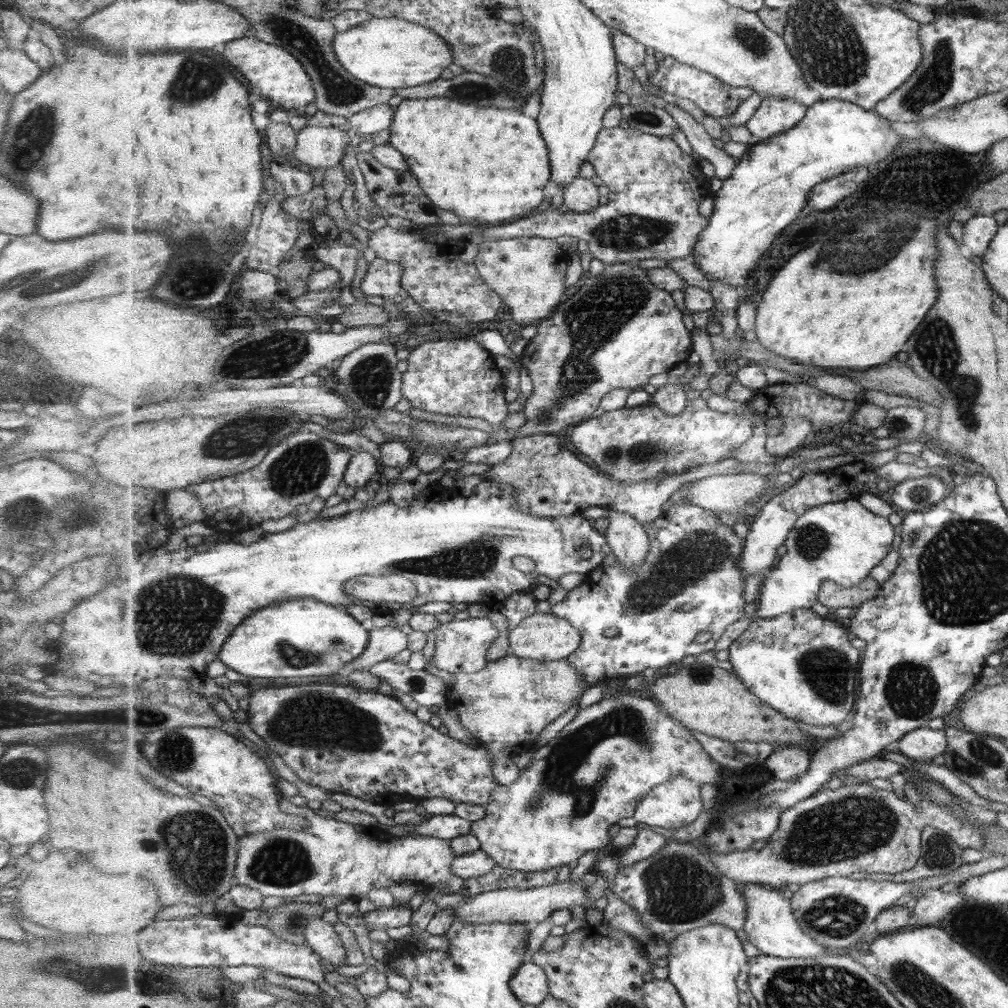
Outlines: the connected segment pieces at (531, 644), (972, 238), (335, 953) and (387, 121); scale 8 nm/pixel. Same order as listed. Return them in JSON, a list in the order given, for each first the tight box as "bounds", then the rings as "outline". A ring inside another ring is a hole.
[{"bounds":[509,613,582,662],"outline":[[[535,613],[523,620],[519,627],[509,630],[509,653],[543,662],[567,659],[582,643],[582,632],[567,619],[551,613]]]},{"bounds":[963,214,1000,257],"outline":[[[976,214],[963,226],[963,244],[967,245],[975,255],[982,257],[989,250],[999,227],[1000,224],[995,216]]]},{"bounds":[304,918,347,967],"outline":[[[317,918],[306,925],[304,931],[307,945],[311,946],[325,961],[334,967],[345,966],[347,959],[341,937],[335,931],[334,924]]]},{"bounds":[346,103,396,134],"outline":[[[388,103],[378,104],[347,118],[346,126],[350,128],[351,133],[379,134],[383,130],[390,130],[393,118],[395,118],[395,112],[396,108],[389,106]]]}]

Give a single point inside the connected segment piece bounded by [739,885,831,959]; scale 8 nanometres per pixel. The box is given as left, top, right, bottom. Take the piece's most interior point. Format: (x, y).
(772, 927)

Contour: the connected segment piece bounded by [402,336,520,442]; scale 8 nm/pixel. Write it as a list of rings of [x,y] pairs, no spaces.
[[[470,336],[425,340],[410,349],[407,362],[408,368],[403,373],[402,393],[413,409],[450,417],[477,417],[486,420],[493,427],[491,436],[497,441],[513,442],[520,438],[518,430],[503,428],[503,422],[509,416],[509,408],[504,396],[504,375],[501,368],[497,368],[495,364],[495,356],[483,348],[479,341]]]

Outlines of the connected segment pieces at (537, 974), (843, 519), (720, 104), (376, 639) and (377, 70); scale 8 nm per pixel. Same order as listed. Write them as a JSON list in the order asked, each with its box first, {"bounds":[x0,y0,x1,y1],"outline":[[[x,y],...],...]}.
[{"bounds":[511,962,551,1007],"outline":[[[533,962],[523,964],[511,979],[511,988],[523,1004],[532,1004],[535,1007],[551,995],[550,980],[545,969]]]},{"bounds":[752,499,899,619],"outline":[[[858,499],[814,506],[798,520],[795,528],[792,528],[791,535],[784,545],[787,548],[786,553],[773,568],[764,573],[763,582],[759,587],[759,607],[752,615],[755,619],[775,618],[800,608],[811,609],[818,602],[819,590],[826,581],[836,582],[845,588],[861,584],[869,578],[871,570],[885,560],[897,539],[899,537],[895,534],[895,526],[887,517],[877,516]]]},{"bounds":[648,57,755,118],"outline":[[[666,57],[658,63],[655,74],[652,74],[648,81],[657,89],[669,92],[676,97],[687,98],[698,106],[706,115],[717,118],[721,116],[731,116],[735,111],[751,96],[755,94],[755,89],[749,87],[731,86],[723,83],[719,77],[707,72],[702,72],[697,68],[684,64],[674,57]]]},{"bounds":[338,624,409,678],"outline":[[[390,624],[381,628],[369,626],[369,632],[370,643],[367,650],[355,662],[339,670],[338,676],[341,678],[346,678],[355,670],[369,670],[373,665],[393,659],[409,646],[409,635]]]},{"bounds":[333,18,454,88],"outline":[[[376,18],[361,26],[337,32],[333,42],[335,55],[355,78],[379,88],[413,88],[442,77],[454,64],[453,47],[439,33],[422,24],[398,18]]]}]

